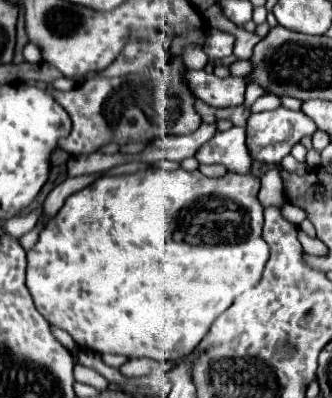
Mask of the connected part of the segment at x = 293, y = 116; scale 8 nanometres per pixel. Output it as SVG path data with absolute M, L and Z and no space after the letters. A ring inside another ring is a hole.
M278 107L274 111L264 111L264 113L252 113L248 117L248 127L246 127L246 145L252 155L252 159L260 163L280 163L286 155L290 155L292 147L304 137L312 135L316 131L316 123L308 119L302 111L290 111L284 107Z

